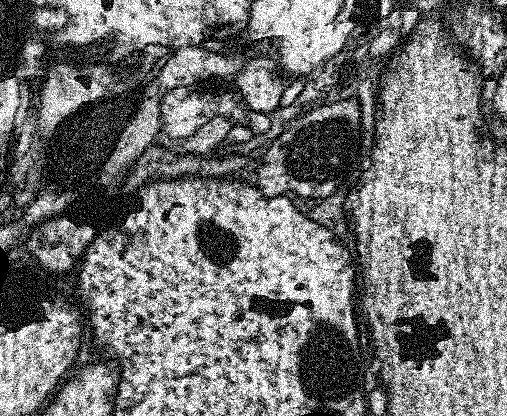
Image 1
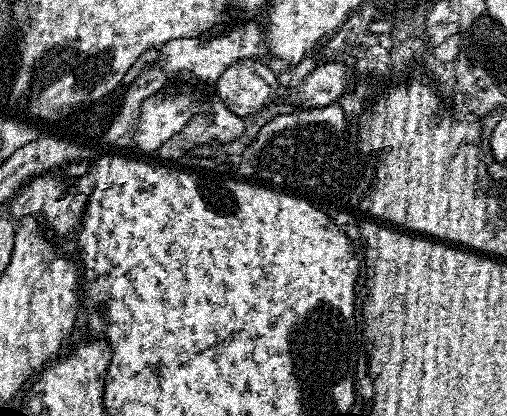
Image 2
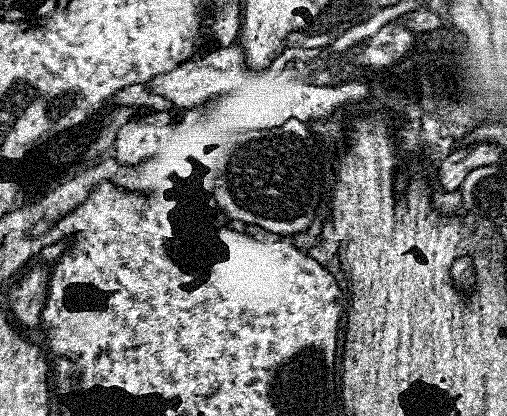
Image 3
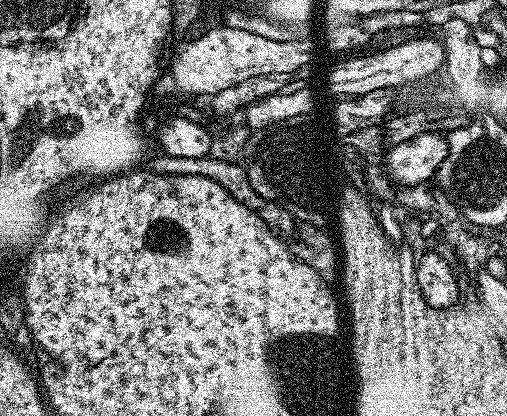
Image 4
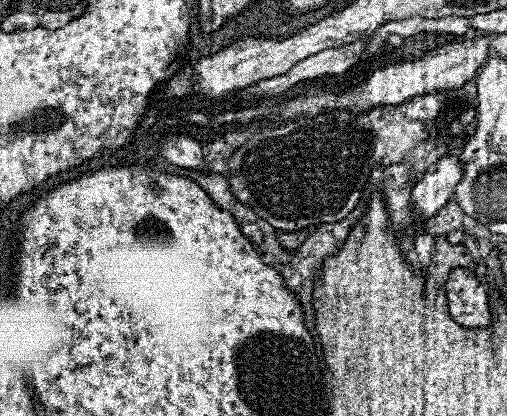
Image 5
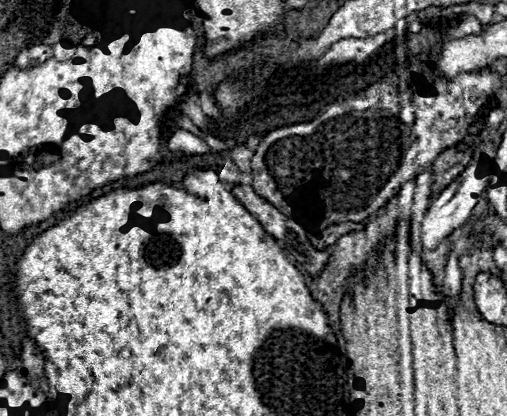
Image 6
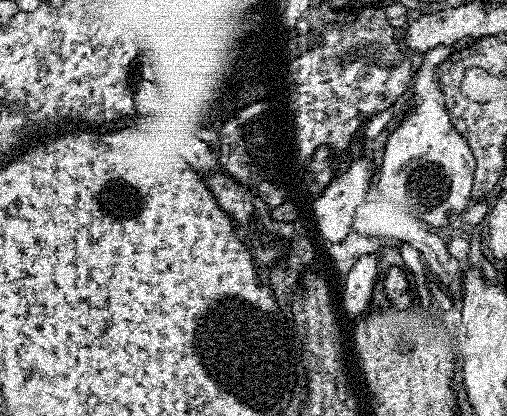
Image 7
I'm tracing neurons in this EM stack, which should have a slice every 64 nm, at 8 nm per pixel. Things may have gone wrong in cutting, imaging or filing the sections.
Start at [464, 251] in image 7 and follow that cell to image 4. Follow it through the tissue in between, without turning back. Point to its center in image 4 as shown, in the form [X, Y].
[496, 267]

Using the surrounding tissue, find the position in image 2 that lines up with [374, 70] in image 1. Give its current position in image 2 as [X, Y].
[356, 86]

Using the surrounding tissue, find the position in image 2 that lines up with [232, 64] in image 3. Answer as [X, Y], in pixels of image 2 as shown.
[264, 35]

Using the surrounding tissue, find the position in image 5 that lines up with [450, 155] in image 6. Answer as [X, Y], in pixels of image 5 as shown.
[413, 158]

